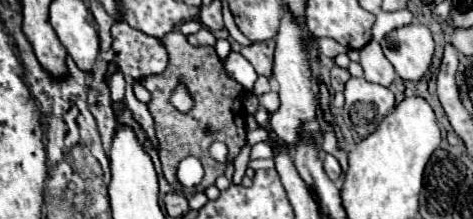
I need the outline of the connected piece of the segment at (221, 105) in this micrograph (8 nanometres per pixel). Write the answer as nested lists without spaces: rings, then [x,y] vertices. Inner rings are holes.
[[[171,31],[161,41],[169,51],[169,65],[163,73],[157,73],[153,77],[143,77],[141,81],[147,87],[147,91],[151,93],[149,111],[155,119],[163,175],[175,187],[175,191],[185,193],[183,185],[177,181],[175,171],[177,171],[177,165],[181,163],[181,159],[193,155],[205,167],[203,183],[207,189],[225,171],[225,165],[217,163],[209,155],[209,145],[213,141],[223,141],[229,147],[229,161],[233,161],[239,155],[241,147],[245,145],[245,111],[241,107],[241,99],[245,95],[245,89],[243,89],[243,85],[239,85],[237,81],[233,81],[225,75],[215,47],[195,47],[195,45],[187,43],[183,33],[179,33],[179,31]],[[179,81],[187,83],[187,87],[195,99],[195,105],[189,113],[179,113],[169,103],[169,93],[175,89],[175,85]]]

